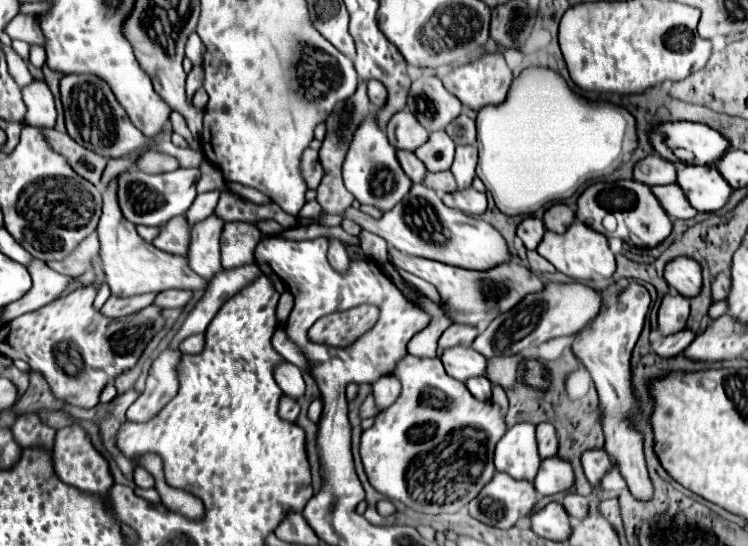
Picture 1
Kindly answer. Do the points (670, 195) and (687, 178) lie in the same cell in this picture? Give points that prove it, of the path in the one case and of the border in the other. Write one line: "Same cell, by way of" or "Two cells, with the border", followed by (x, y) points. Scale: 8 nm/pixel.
Two cells, with the border (677, 183), (684, 191), (684, 194), (686, 194), (690, 204), (693, 204), (694, 208), (699, 212)

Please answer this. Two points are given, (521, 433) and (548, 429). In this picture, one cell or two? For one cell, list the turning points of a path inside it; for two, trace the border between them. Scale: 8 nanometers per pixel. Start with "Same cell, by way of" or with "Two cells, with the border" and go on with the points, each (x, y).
Two cells, with the border (535, 425), (537, 449), (541, 459)

